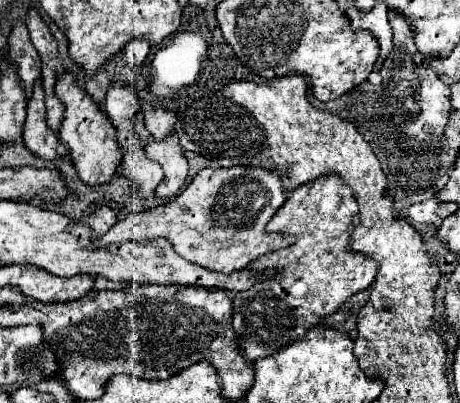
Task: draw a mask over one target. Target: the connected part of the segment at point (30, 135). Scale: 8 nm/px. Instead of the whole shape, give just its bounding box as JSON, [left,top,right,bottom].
[24,79,68,159]

